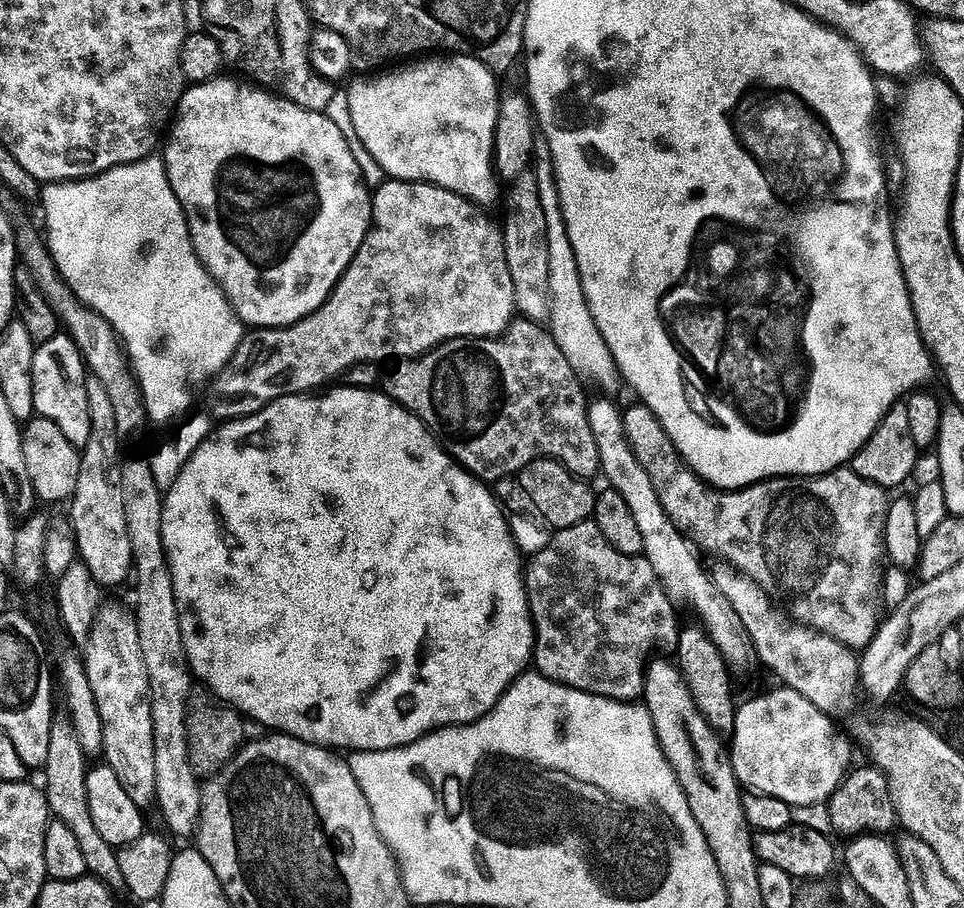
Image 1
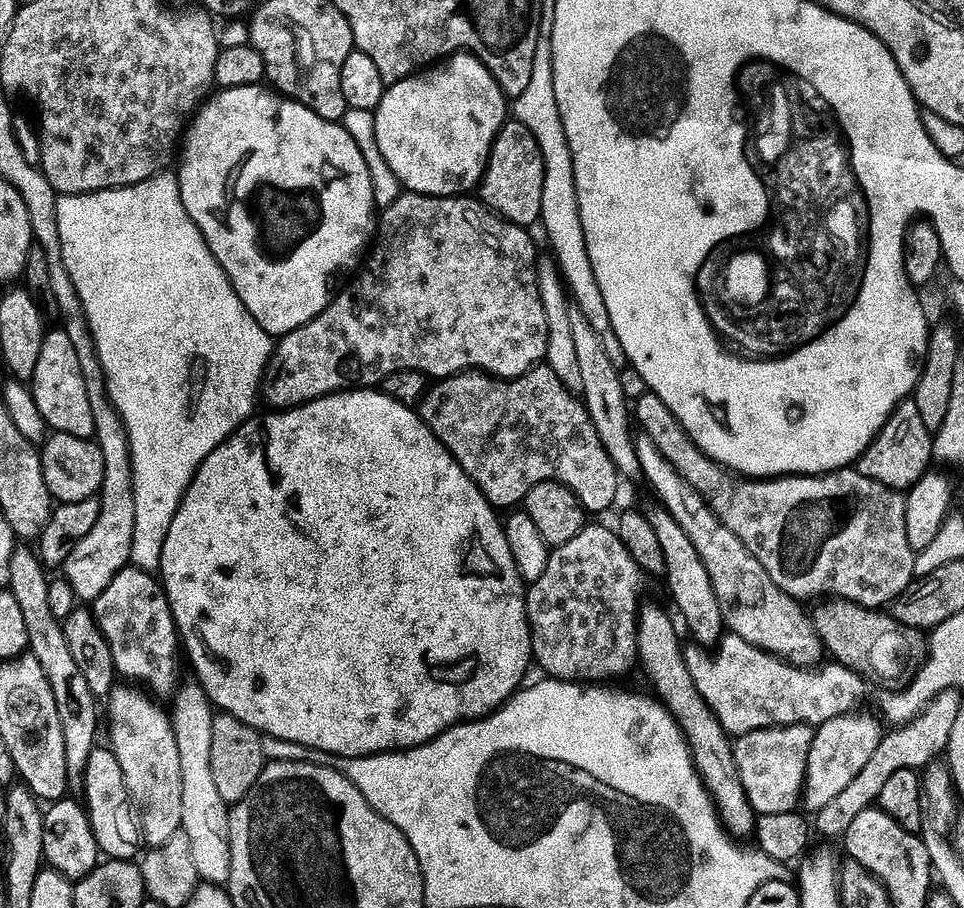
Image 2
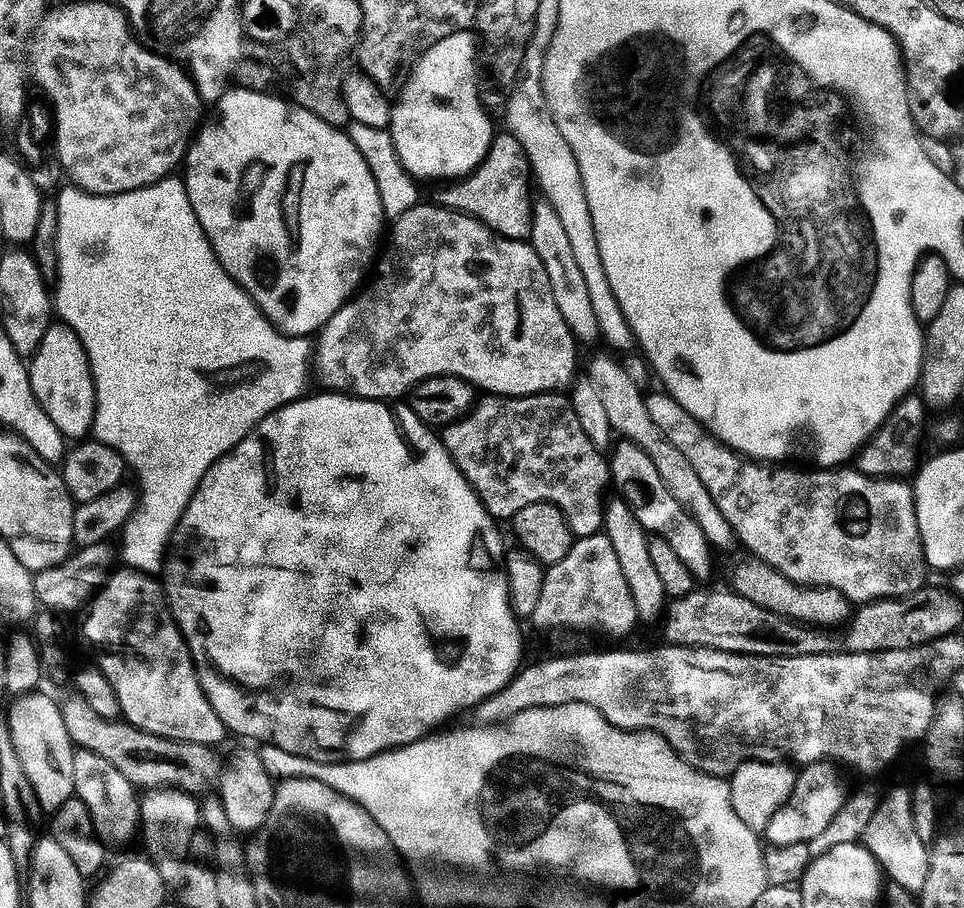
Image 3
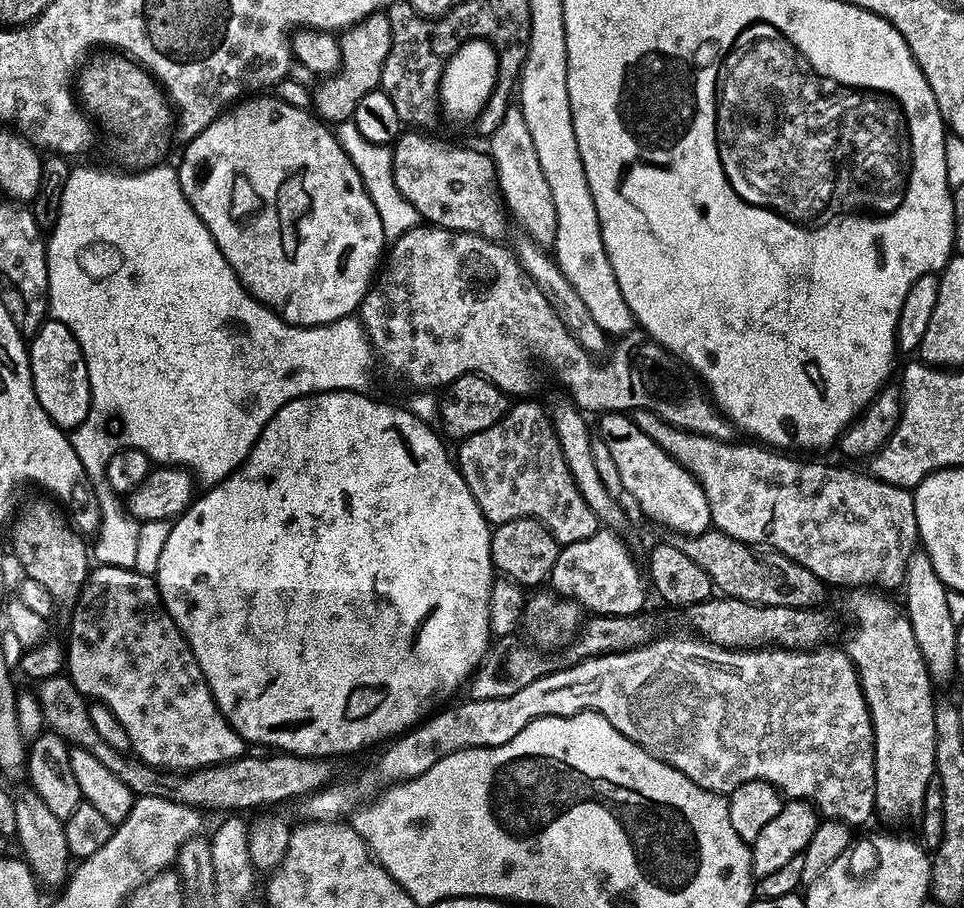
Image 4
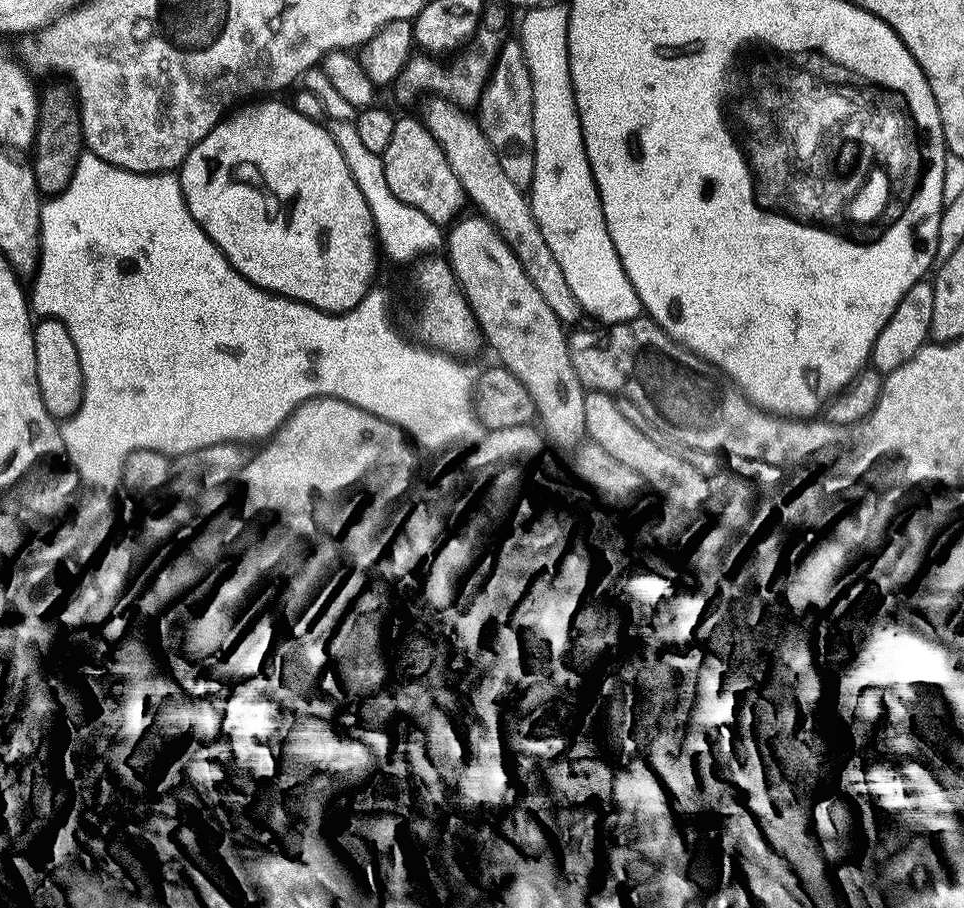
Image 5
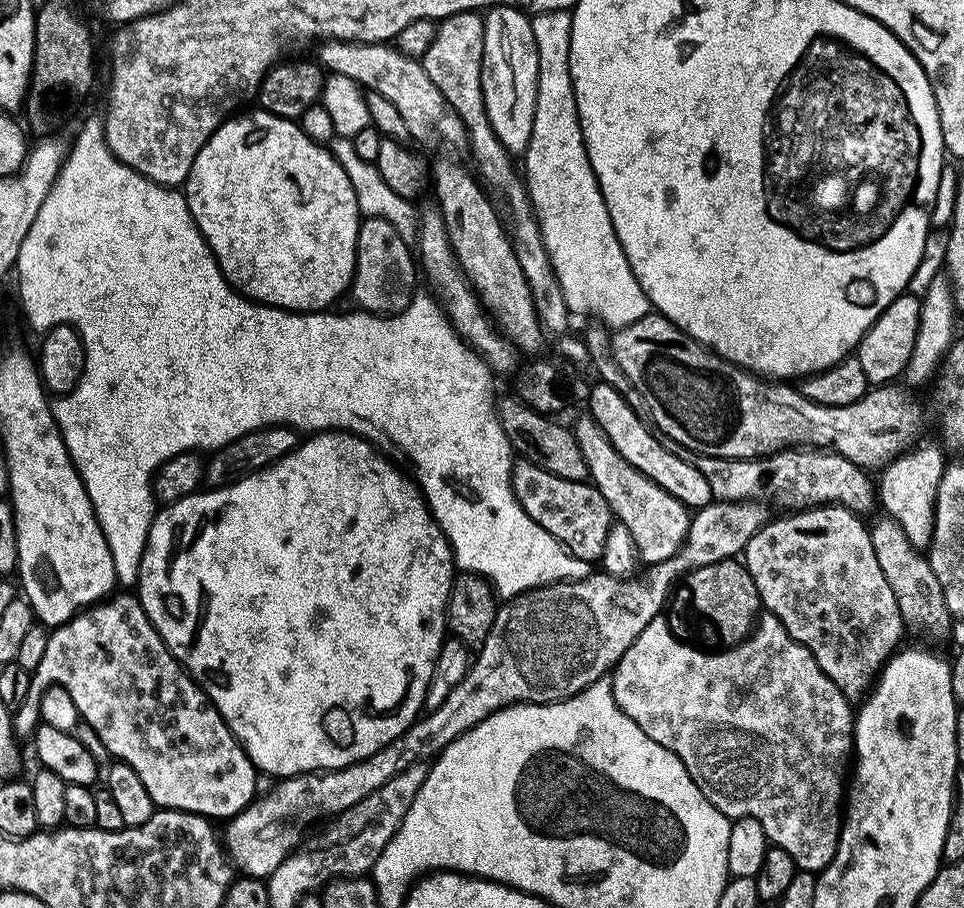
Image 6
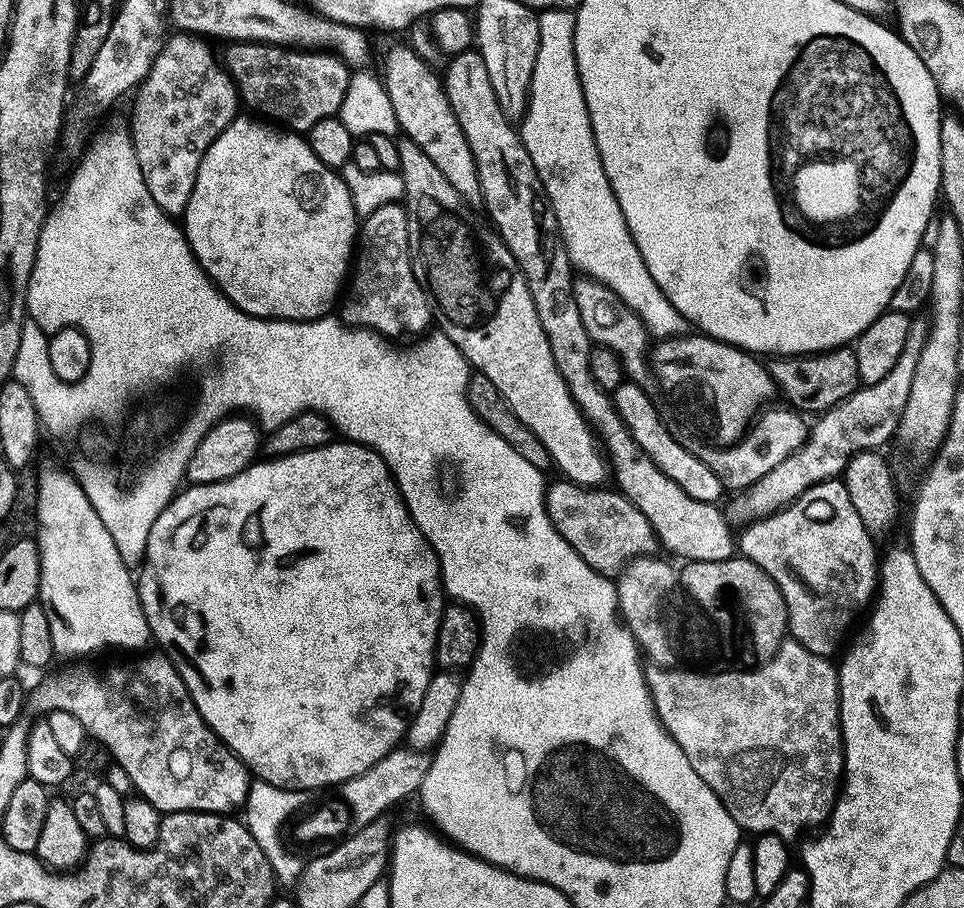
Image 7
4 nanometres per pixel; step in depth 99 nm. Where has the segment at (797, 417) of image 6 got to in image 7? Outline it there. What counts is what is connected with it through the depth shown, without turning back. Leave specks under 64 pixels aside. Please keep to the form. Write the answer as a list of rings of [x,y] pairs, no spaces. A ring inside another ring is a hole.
[[[703,334],[664,338],[657,344],[660,345],[657,348],[655,345],[650,352],[650,364],[654,369],[655,383],[657,385],[660,383],[664,387],[665,394],[700,427],[699,435],[713,445],[731,446],[739,443],[757,419],[761,409],[771,405],[772,399],[777,399],[778,389],[776,383],[772,381],[771,371],[765,365],[763,368],[760,365],[763,363],[753,353],[745,352],[743,348],[736,348],[732,344],[722,344]]]

